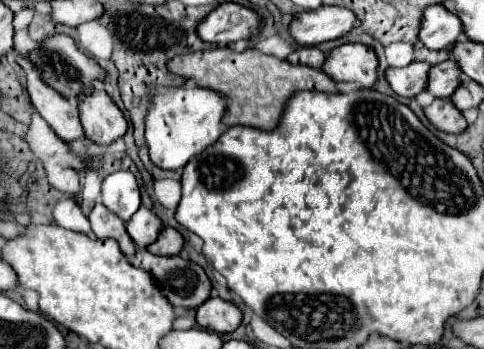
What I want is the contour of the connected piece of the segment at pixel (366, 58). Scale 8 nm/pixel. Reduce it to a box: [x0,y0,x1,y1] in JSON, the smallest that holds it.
[322,44,378,88]

